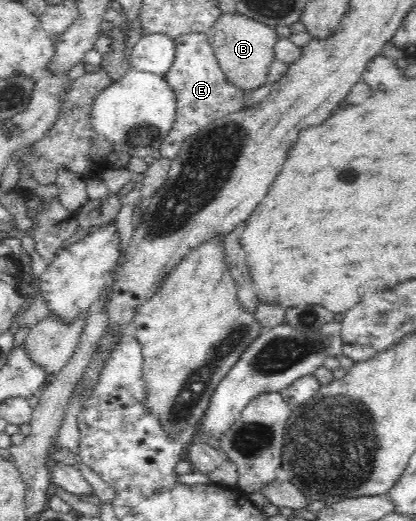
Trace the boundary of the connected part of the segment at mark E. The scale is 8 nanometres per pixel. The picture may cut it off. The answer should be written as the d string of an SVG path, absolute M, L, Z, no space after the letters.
M205 33L188 34L176 38L175 60L164 81L176 94L176 117L168 135L163 139L156 155L173 160L181 150L184 140L203 127L209 126L216 119L244 110L244 97L251 88L239 87L226 78L220 67L214 49Z

